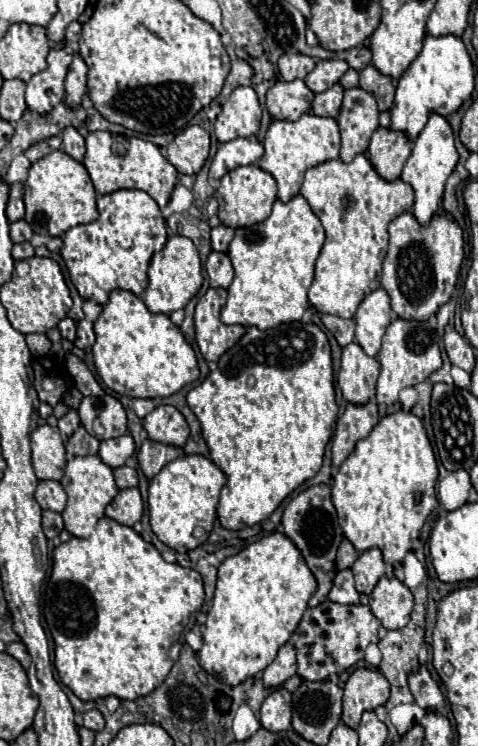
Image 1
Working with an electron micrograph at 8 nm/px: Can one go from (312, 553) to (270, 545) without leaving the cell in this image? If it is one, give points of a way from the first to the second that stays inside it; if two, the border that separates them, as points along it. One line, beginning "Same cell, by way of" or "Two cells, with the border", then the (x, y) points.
Two cells, with the border (280, 530), (293, 542), (294, 547), (298, 548), (302, 559), (305, 560), (317, 581), (317, 589), (313, 596), (311, 596), (308, 607)

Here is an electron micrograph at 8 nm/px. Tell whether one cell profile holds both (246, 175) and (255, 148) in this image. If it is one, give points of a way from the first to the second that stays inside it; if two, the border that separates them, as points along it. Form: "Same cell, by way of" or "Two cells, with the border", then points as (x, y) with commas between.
Two cells, with the border (217, 183), (221, 181), (221, 178), (227, 172), (231, 172), (235, 168), (256, 164)

